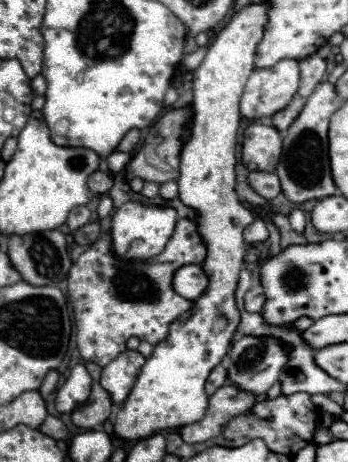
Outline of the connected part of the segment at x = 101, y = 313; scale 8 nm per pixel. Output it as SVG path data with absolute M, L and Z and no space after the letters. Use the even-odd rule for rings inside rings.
M186 218L178 220L166 250L150 260L118 260L112 254L110 240L96 240L68 272L68 296L74 308L80 356L104 368L126 350L126 342L132 336L150 344L164 340L168 324L192 306L190 300L172 290L172 274L184 264L200 264L204 254L206 250L196 232L196 222Z

